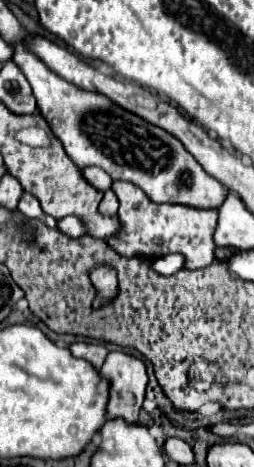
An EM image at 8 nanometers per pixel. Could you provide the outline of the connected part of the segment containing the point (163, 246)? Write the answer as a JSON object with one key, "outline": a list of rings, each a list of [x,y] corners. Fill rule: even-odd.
{"outline":[[[114,182],[112,184],[114,194],[120,200],[120,208],[118,208],[118,220],[120,224],[120,232],[118,238],[120,240],[106,240],[108,246],[112,246],[120,256],[144,256],[144,258],[162,258],[166,254],[182,254],[184,256],[184,268],[186,270],[200,270],[206,268],[208,264],[214,262],[214,230],[216,230],[216,210],[196,210],[196,208],[188,208],[188,206],[178,206],[178,204],[154,204],[140,188],[136,188],[130,182]]]}

